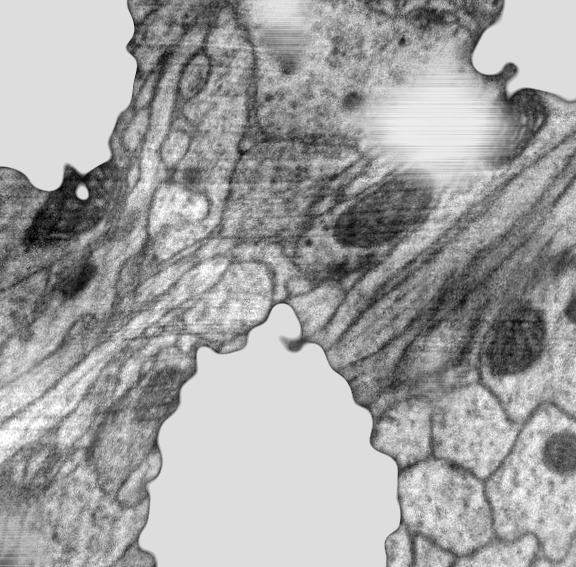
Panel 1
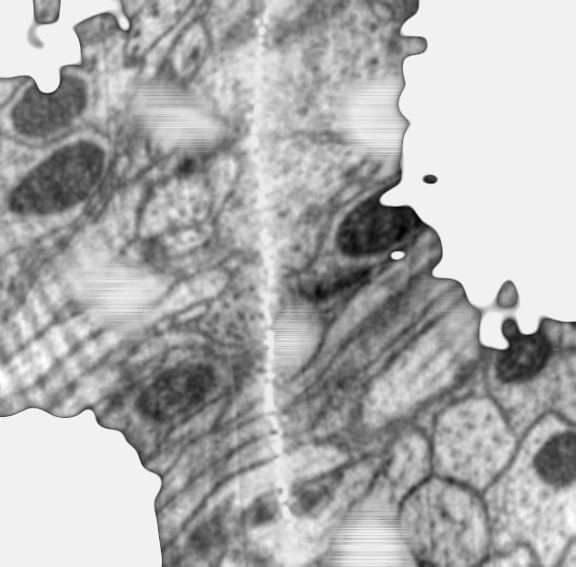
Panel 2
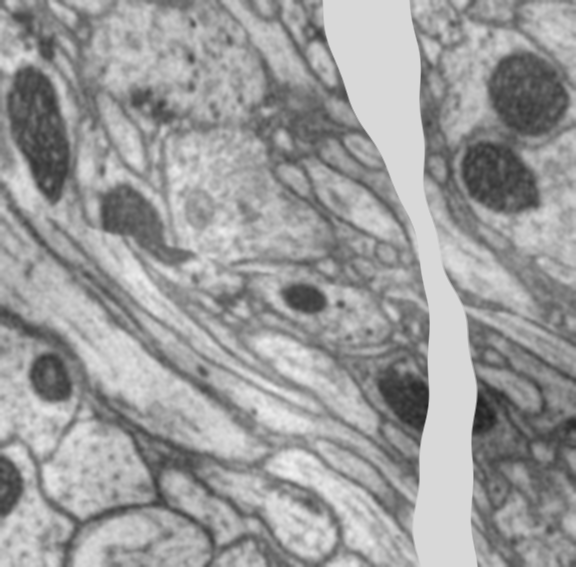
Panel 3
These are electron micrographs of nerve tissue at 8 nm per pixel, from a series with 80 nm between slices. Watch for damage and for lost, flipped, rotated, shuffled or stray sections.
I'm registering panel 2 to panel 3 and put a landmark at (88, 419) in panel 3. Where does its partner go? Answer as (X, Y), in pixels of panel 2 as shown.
(481, 403)

